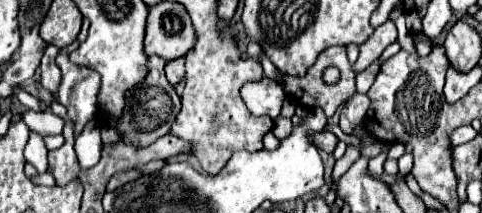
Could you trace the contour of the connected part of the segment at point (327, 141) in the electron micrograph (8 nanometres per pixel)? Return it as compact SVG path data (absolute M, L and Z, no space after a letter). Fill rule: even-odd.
M321 131L321 133L313 135L313 145L317 145L319 149L323 149L327 153L333 153L337 143L339 143L339 139L331 131Z

